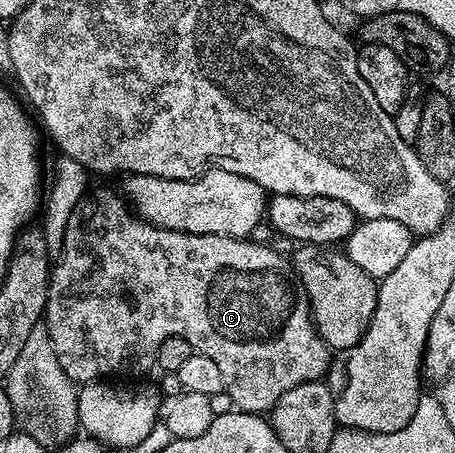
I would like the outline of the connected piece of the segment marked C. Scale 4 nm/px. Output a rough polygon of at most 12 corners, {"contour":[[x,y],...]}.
{"contour":[[77,204],[44,327],[75,385],[183,336],[234,408],[332,364],[254,238]]}

